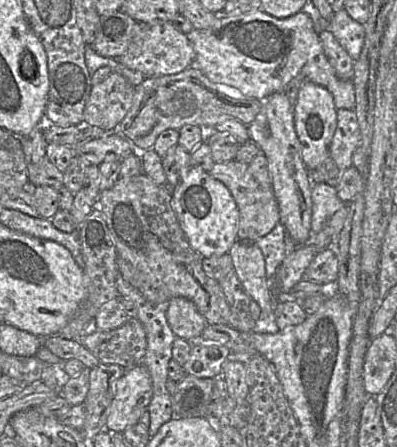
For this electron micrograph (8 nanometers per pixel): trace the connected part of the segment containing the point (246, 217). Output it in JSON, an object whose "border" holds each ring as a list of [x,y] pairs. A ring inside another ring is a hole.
{"border":[[[236,160],[215,163],[209,174],[229,189],[238,206],[238,239],[240,241],[255,242],[270,233],[280,222],[279,206],[272,187],[261,186],[252,176],[248,164]]]}

